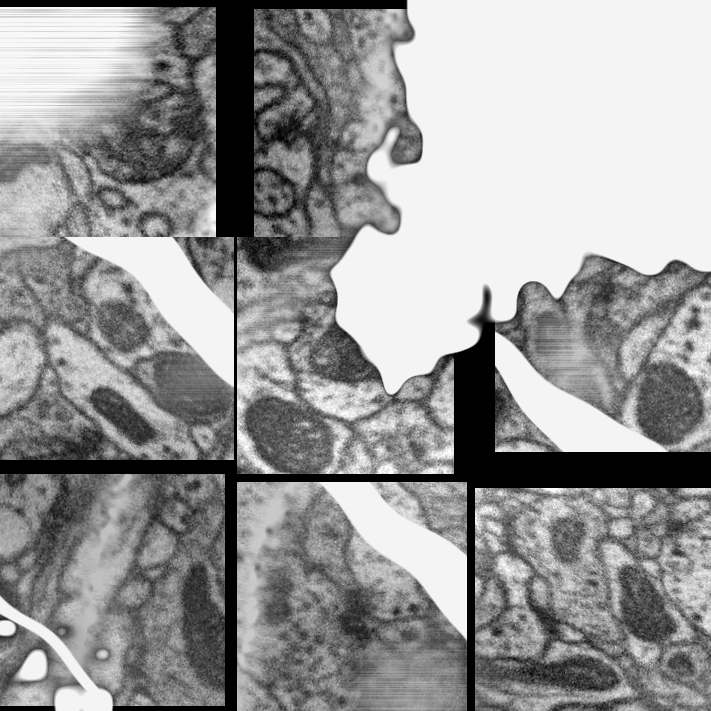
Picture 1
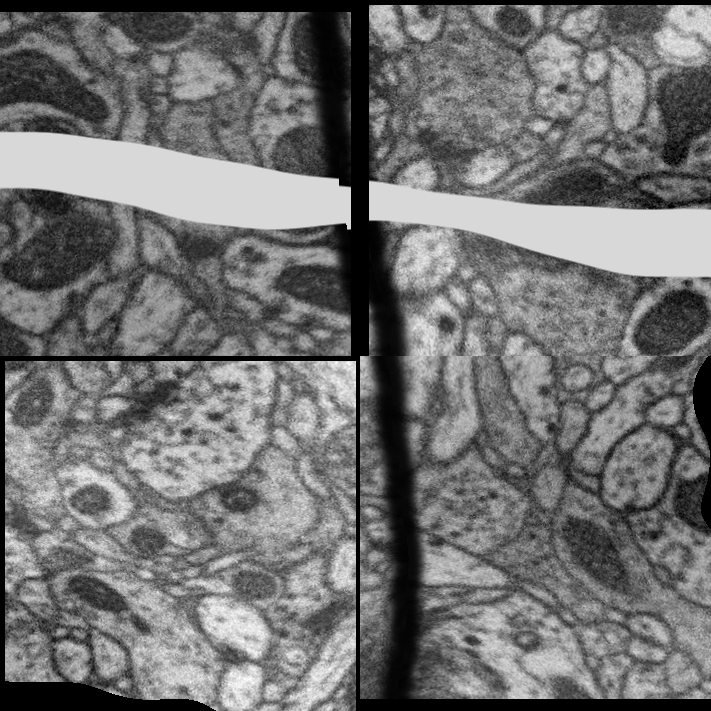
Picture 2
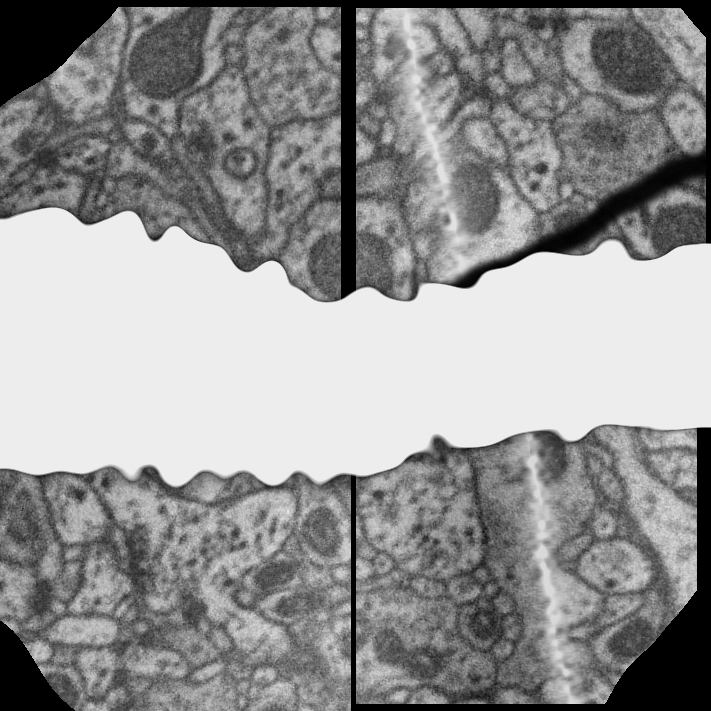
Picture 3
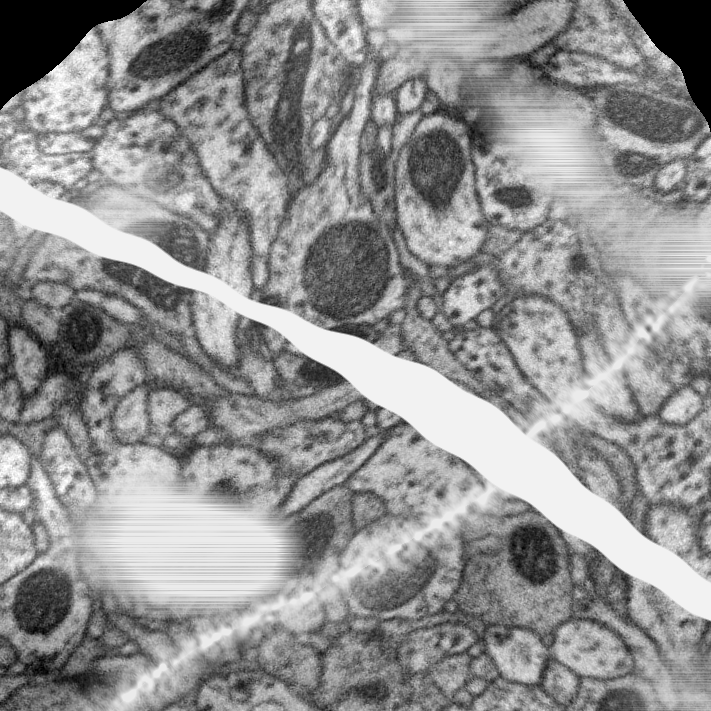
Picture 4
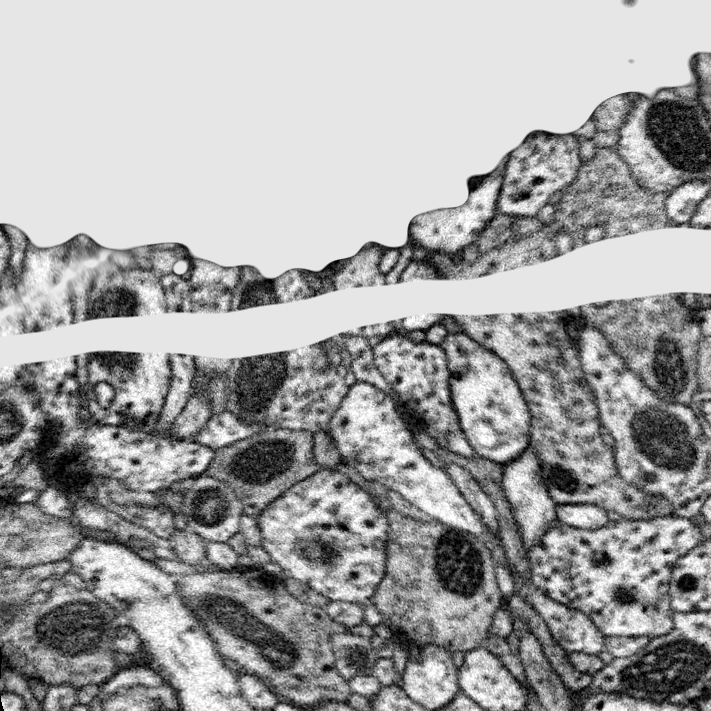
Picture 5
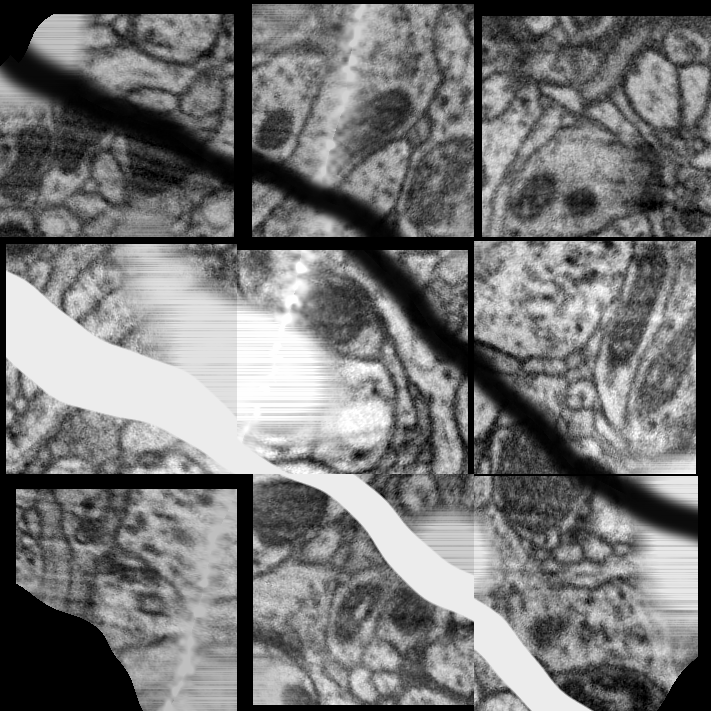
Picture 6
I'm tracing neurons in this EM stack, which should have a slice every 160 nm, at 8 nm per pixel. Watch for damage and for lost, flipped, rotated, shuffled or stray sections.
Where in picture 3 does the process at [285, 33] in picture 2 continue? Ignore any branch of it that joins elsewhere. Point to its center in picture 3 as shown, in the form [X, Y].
[301, 155]

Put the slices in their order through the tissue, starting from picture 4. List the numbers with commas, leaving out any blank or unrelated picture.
4, 5, 3, 6, 1, 2

